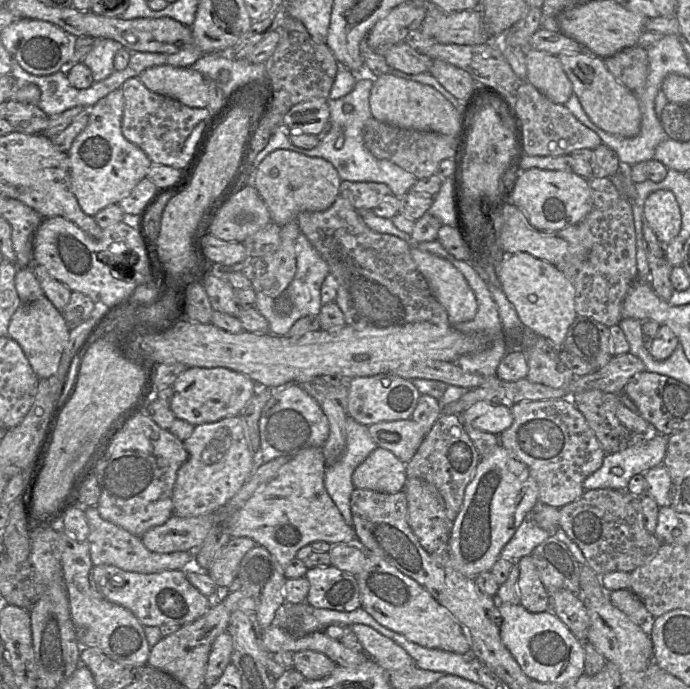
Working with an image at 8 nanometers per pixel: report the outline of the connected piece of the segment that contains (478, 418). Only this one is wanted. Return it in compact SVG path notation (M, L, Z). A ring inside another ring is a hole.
M478 401L467 408L460 418L465 425L481 431L500 435L513 423L511 405L490 404L487 401Z

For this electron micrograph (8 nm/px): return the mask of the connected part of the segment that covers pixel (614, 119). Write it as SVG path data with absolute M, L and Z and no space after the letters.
M589 53L557 55L567 77L572 83L573 92L579 99L581 106L590 120L607 133L623 138L632 138L638 135L641 127L641 111L636 95L621 84L607 69L604 60Z

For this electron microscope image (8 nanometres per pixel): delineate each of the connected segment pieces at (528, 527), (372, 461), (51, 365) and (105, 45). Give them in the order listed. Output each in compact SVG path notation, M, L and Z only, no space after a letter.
M527 515L501 550L500 558L519 562L522 557L531 555L533 549L551 535L551 532L537 525L532 515Z
M381 447L373 450L352 474L355 488L388 494L403 490L405 481L406 464Z
M43 296L31 303L21 303L11 317L8 336L20 345L38 378L49 378L58 370L64 348L69 340L69 328L62 314L46 296Z
M95 38L91 51L82 60L91 70L94 82L106 79L115 71L114 58L122 48L124 47L115 40Z

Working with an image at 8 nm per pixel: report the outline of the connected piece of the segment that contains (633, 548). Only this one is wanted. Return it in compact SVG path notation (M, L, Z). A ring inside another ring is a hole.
M593 489L560 508L559 528L578 545L597 575L612 571L630 573L658 552L661 544L644 526L640 498L628 490Z

